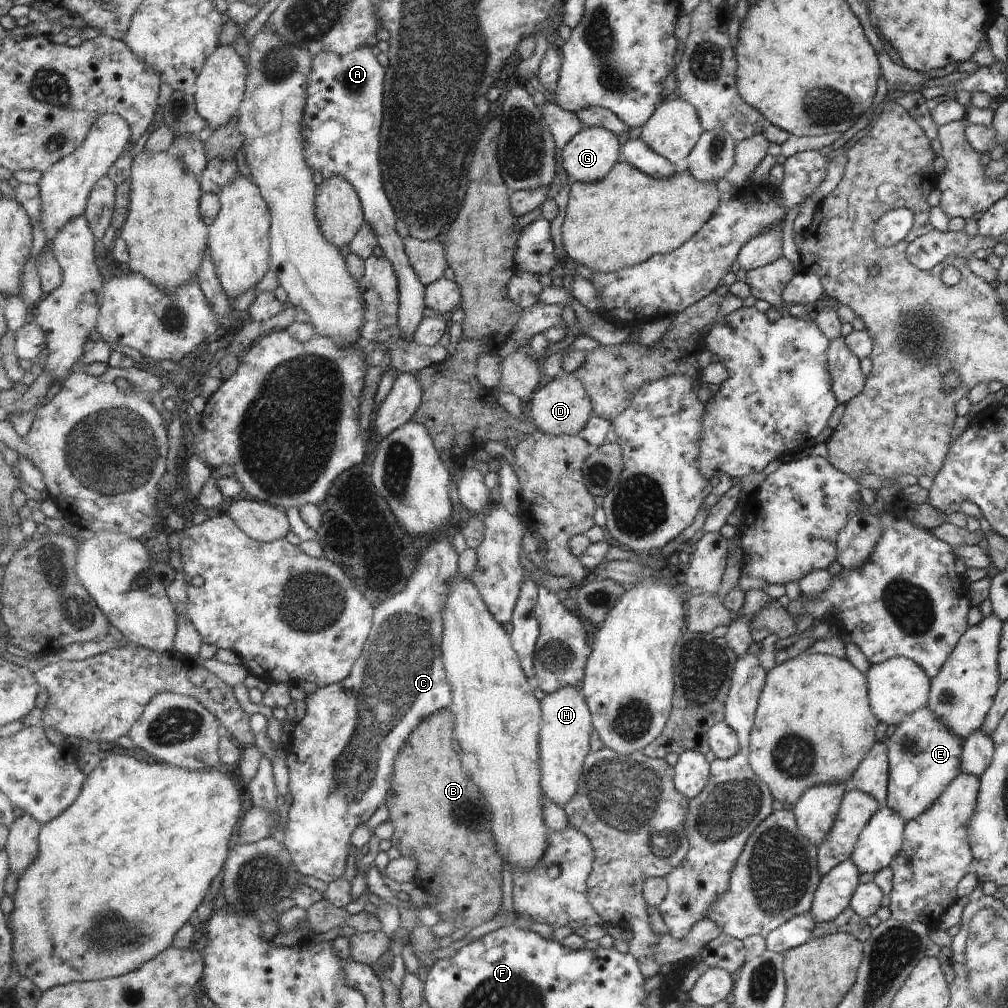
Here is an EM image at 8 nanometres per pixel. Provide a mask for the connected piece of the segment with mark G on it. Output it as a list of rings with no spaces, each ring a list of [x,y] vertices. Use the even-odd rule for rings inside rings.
[[[583,128],[565,148],[564,166],[576,181],[600,182],[620,163],[622,151],[622,140],[612,130]]]

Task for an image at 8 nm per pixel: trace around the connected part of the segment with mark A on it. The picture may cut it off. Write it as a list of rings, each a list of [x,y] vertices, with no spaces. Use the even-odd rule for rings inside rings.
[[[369,45],[346,56],[328,52],[315,57],[310,76],[311,97],[302,132],[306,136],[306,160],[314,174],[321,173],[328,180],[344,176],[359,191],[366,224],[370,224],[378,234],[380,246],[392,260],[400,280],[402,338],[416,342],[416,332],[426,320],[427,286],[420,282],[420,276],[408,258],[404,238],[396,228],[398,215],[384,184],[380,150],[386,114],[386,82],[387,68],[380,64],[378,55]]]

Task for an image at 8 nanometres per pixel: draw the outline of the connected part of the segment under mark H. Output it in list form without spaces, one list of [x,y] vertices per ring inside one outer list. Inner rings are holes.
[[[562,688],[556,694],[547,694],[541,702],[544,724],[542,725],[542,786],[550,800],[565,807],[580,792],[587,758],[594,752],[592,734],[595,730],[593,712],[583,695],[582,688]]]

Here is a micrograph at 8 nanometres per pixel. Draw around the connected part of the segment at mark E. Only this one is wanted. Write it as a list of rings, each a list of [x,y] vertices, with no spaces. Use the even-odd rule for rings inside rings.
[[[927,706],[896,725],[887,748],[889,777],[885,805],[898,812],[905,823],[924,814],[961,773],[962,740],[952,734]]]

